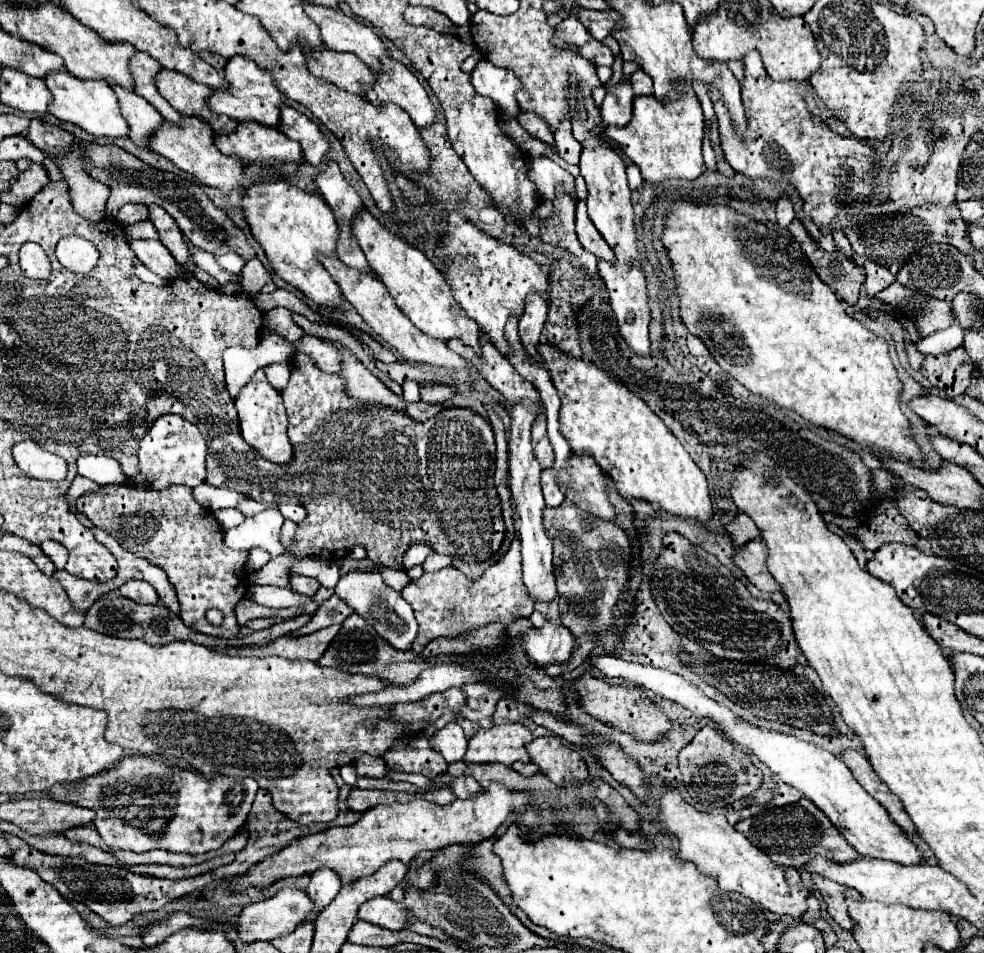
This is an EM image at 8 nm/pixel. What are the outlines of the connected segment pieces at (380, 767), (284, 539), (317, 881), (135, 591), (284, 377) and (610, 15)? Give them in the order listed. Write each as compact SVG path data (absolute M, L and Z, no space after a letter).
M363 755L355 761L357 773L363 777L385 777L385 763L381 757L373 757L373 755Z
M285 521L283 529L281 529L281 543L283 543L285 549L289 549L295 543L295 535L297 535L297 523Z
M323 867L321 871L315 871L311 875L311 883L307 887L307 893L315 901L315 915L335 899L339 889L341 889L341 879L329 867Z
M139 581L123 583L123 587L119 587L119 593L133 599L135 603L145 603L145 605L159 603L159 597L155 595L155 589L149 583L139 583Z
M273 363L273 365L267 365L265 367L265 373L267 373L267 379L269 383L281 391L287 383L289 383L289 375L291 375L291 367L287 363Z
M583 9L583 11L579 11L579 17L597 41L603 41L605 37L613 35L613 31L623 25L623 17L617 11L589 11L589 9Z

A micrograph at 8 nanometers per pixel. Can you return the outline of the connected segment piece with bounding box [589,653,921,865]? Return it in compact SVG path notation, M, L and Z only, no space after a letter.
M589 653L589 659L591 659L593 667L599 673L603 673L605 677L623 679L623 681L627 681L631 685L637 685L637 687L643 687L643 689L647 689L647 691L663 697L663 699L675 701L675 703L683 705L685 709L693 711L699 717L711 719L719 727L719 731L723 735L727 735L727 739L731 739L731 743L755 753L759 757L759 761L763 761L781 781L795 787L807 799L811 799L815 805L819 805L821 811L831 819L831 823L835 827L839 827L843 837L863 857L877 857L877 859L897 861L897 863L903 863L903 865L917 865L921 861L921 853L917 851L917 847L903 835L901 827L889 817L887 809L883 809L857 783L851 769L841 761L841 757L821 749L815 743L803 741L803 739L799 739L799 737L795 737L791 733L781 733L781 731L773 731L773 729L755 727L753 723L749 723L749 721L737 717L735 713L731 713L725 705L717 703L715 699L709 699L697 685L693 685L685 677L675 675L675 673L671 673L667 669L653 667L653 665L643 665L643 663L635 663L635 661L625 661L619 655L613 655L613 653L601 653L601 655Z

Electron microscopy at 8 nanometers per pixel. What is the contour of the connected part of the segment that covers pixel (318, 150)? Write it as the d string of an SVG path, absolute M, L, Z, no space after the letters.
M283 105L281 107L281 125L279 131L283 131L289 139L297 139L303 149L303 157L307 163L319 167L321 159L329 151L329 139L321 133L321 129L307 119L303 113Z

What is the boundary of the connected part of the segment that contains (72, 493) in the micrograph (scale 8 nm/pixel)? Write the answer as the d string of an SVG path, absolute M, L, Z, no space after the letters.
M77 475L77 477L73 479L73 483L71 483L67 495L65 495L65 497L67 497L67 503L69 503L69 505L75 505L77 497L81 497L83 493L89 493L89 491L99 491L101 487L103 487L103 485L91 481L91 479L87 479L87 477Z

